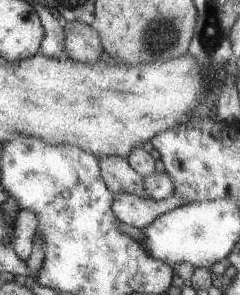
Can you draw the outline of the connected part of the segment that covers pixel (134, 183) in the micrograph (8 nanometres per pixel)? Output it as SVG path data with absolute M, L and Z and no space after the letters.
M101 156L99 167L101 167L103 181L111 193L124 192L149 199L149 193L145 191L145 177L136 173L126 158Z

